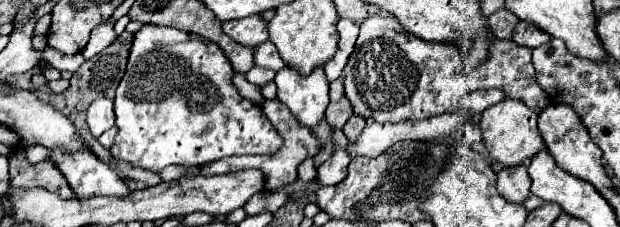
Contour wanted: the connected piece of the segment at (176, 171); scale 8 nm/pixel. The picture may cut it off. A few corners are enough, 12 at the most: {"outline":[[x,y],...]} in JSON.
{"outline":[[167,166],[159,172],[165,182],[187,174],[187,166]]}

